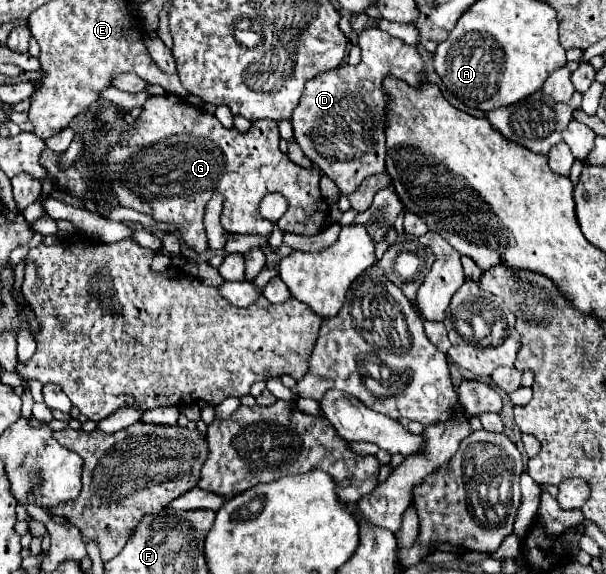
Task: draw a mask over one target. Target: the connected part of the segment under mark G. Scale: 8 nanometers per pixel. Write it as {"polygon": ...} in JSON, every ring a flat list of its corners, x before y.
{"polygon":[[166,93,162,97,150,97,144,103,136,125,128,125,128,129,122,131,120,141,114,143,102,159,100,169,92,169,88,153,76,159,68,169,62,169,58,163,62,153,50,151,48,147,42,151,42,167,48,171,48,179,54,181,60,193,96,201,92,187,98,187,100,191,110,193,122,207,176,225,186,245,196,253,202,253,208,249,202,223,206,201,216,193,224,195,220,223,228,233,268,237,274,225,258,215,258,203,270,191,278,191,288,199,288,211,276,223,280,231,316,235,326,229,328,209,320,193,322,171,318,167,306,169,296,165,280,151,278,143,280,133,276,121,258,119,252,121,246,133,240,133,236,127,226,129,216,115,206,109]]}

